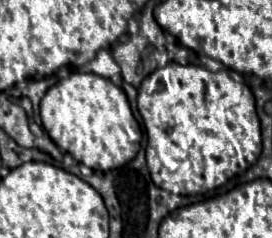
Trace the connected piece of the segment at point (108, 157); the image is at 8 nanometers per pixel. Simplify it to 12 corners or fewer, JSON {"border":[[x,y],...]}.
{"border":[[73,72],[41,100],[43,128],[103,172],[139,152],[125,92]]}

